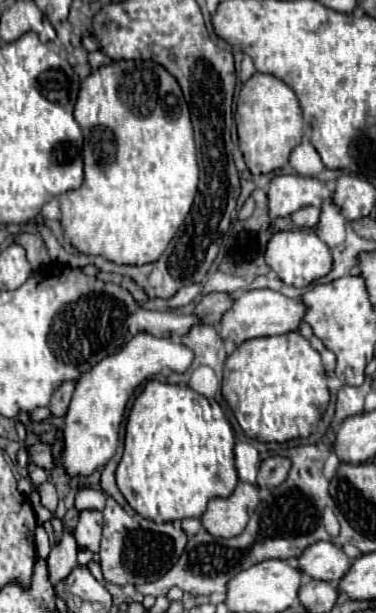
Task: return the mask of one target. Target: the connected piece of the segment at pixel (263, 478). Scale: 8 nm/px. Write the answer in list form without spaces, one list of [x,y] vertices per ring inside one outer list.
[[[269,457],[261,463],[259,467],[259,473],[257,473],[257,481],[255,485],[259,489],[273,489],[277,485],[281,485],[289,473],[289,467],[291,467],[291,461],[285,459],[285,457]]]

